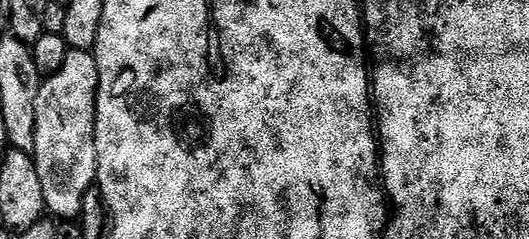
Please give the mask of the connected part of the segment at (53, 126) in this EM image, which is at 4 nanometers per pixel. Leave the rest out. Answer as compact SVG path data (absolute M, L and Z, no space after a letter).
M70 49L63 67L41 83L39 103L35 103L35 147L31 156L39 171L45 208L57 219L80 218L83 195L94 188L97 180L95 119L98 87L97 61L87 49Z

